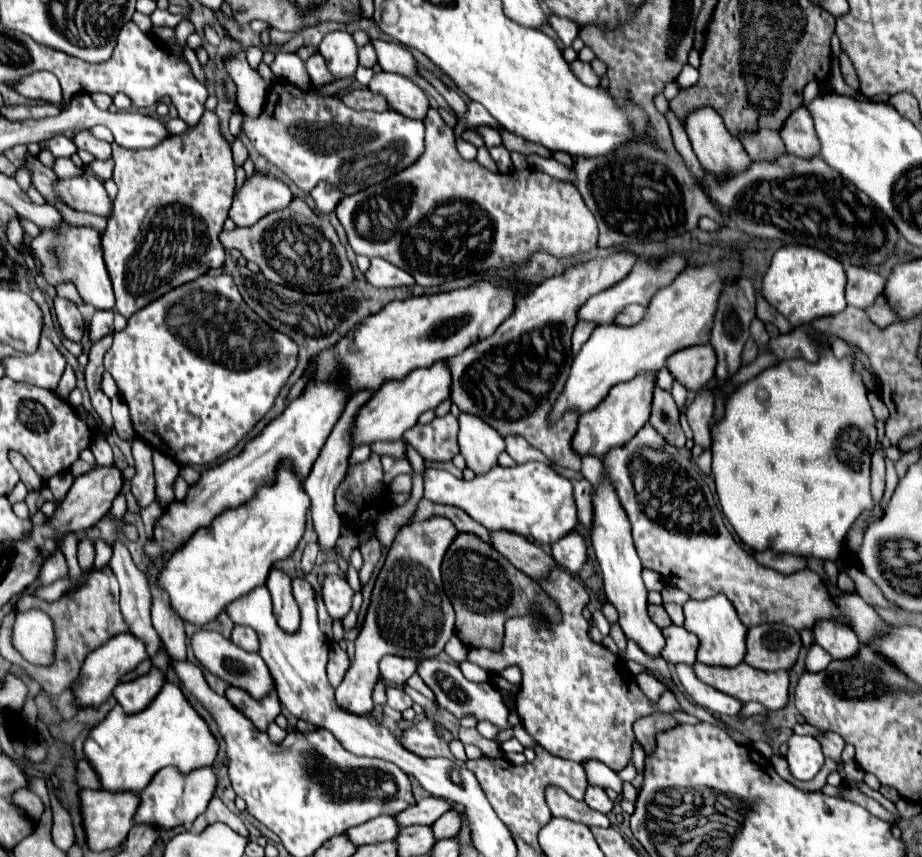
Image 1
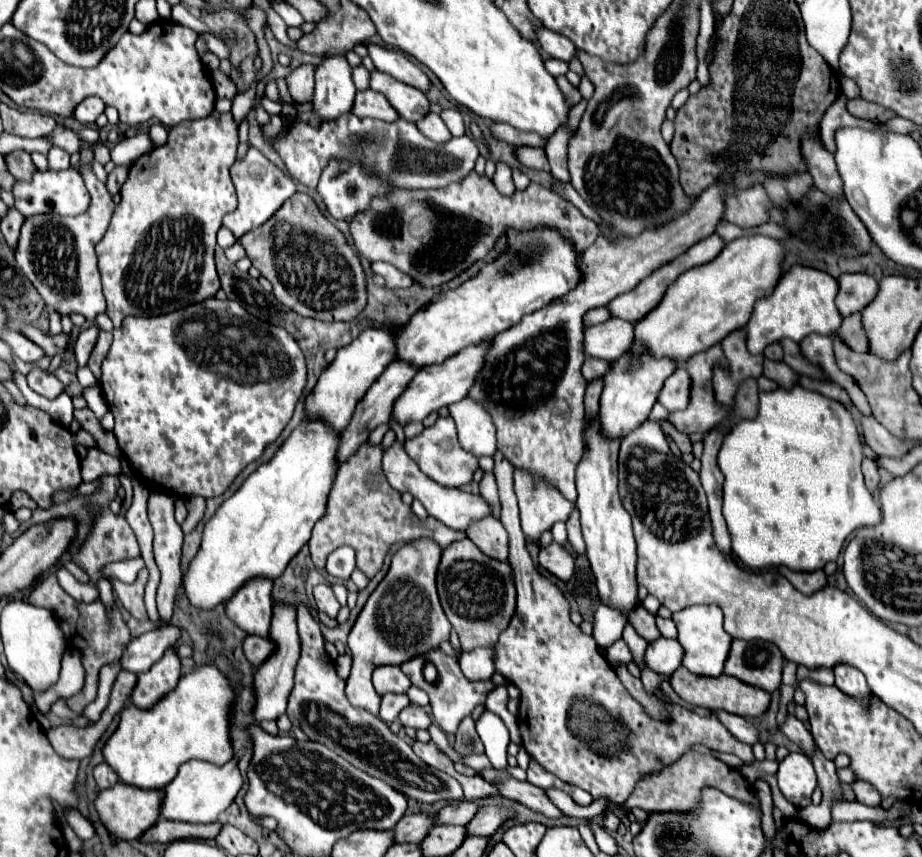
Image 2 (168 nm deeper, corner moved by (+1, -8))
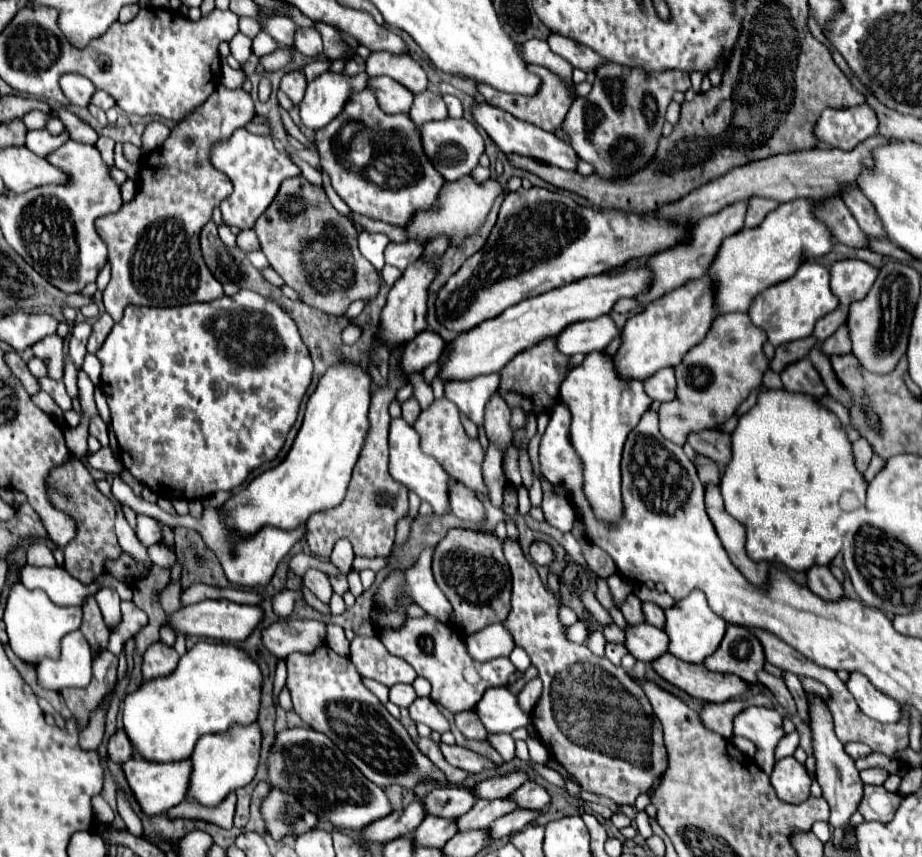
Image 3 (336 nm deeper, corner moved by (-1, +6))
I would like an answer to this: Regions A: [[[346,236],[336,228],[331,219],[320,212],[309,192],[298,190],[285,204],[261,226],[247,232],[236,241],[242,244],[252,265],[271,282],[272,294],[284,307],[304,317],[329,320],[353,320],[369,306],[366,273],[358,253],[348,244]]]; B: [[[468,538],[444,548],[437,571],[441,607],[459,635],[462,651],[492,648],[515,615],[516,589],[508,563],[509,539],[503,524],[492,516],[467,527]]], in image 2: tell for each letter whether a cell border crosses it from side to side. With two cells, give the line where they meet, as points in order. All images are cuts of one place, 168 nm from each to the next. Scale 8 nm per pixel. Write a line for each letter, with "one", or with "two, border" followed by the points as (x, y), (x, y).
A: one
B: two, border (467, 538), (486, 555), (507, 562)

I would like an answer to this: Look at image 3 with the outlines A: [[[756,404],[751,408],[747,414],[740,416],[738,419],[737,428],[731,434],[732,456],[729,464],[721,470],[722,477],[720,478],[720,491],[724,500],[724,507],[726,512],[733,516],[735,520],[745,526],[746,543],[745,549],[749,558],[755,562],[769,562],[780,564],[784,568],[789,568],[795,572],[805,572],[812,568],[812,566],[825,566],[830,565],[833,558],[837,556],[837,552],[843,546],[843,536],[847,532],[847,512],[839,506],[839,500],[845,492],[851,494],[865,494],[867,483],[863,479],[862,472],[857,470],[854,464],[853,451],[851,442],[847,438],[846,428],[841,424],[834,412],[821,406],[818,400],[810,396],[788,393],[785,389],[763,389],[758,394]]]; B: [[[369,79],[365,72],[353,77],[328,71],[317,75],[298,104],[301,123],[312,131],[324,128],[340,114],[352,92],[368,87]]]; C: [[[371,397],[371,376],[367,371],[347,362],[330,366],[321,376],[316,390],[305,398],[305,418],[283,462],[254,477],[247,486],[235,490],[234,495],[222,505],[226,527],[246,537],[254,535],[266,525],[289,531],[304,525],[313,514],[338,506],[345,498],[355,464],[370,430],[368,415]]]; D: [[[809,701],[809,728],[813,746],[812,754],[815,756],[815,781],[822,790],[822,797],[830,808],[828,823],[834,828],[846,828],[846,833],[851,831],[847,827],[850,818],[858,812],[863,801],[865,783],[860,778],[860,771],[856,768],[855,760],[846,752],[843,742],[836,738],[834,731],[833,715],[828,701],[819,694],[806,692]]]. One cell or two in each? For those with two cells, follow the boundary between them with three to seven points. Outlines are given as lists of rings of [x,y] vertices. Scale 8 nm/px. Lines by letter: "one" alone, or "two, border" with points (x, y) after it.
A: one
B: one
C: one
D: one

